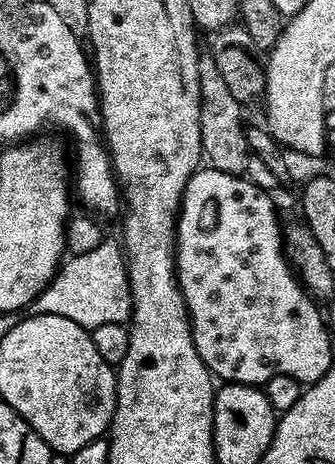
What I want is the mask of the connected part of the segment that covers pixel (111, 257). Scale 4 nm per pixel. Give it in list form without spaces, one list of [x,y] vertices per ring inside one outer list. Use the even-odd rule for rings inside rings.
[[[106,239],[92,251],[72,254],[58,268],[53,282],[30,304],[33,306],[33,317],[40,313],[63,315],[63,319],[71,319],[71,323],[79,323],[79,327],[90,331],[103,327],[103,323],[126,324],[133,315],[133,300],[129,267],[125,263],[122,246]]]

